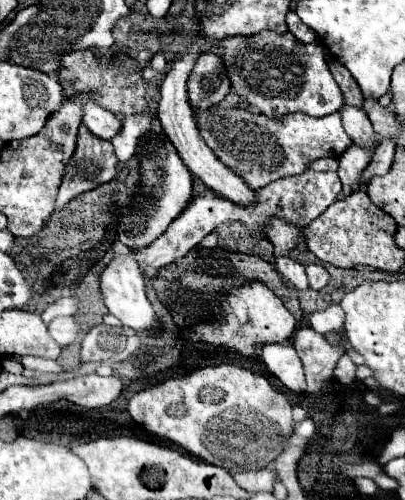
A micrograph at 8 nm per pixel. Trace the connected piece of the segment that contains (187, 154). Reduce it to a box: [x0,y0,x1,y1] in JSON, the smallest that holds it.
[159,45,255,205]

